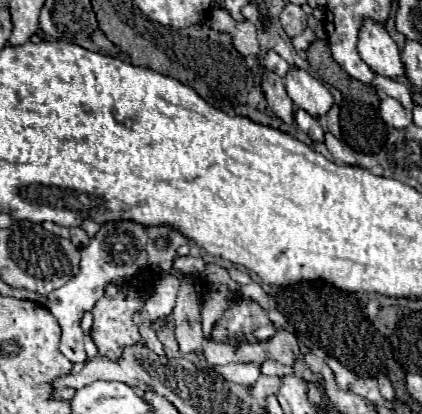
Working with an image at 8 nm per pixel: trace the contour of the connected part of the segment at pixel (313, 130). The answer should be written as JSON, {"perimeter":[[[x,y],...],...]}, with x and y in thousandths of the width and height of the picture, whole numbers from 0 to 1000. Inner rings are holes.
{"perimeter":[[[701,266],[701,300],[716,319],[725,319],[744,343],[768,343],[768,314],[744,280],[720,266]]]}

